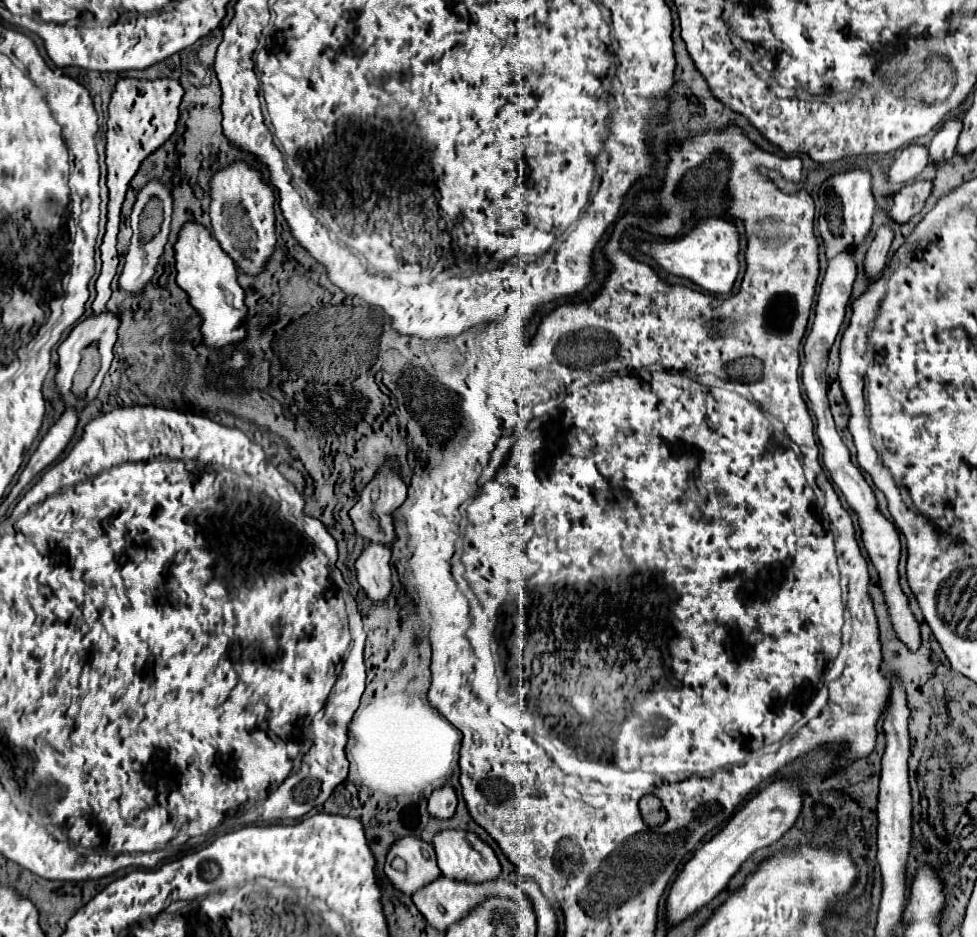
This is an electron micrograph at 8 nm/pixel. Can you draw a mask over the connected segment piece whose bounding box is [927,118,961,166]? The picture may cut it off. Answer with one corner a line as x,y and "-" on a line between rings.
951,118
945,122
945,126
935,134
933,142
929,144
929,160
933,166
939,166
941,162
947,162
955,154
955,144
959,138
961,118

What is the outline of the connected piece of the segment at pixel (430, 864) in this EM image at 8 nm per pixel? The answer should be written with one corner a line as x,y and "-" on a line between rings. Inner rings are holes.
415,836
401,838
391,846
385,862
385,874
391,884
407,896
413,896
417,890
435,882
441,876
433,846
-
395,858
405,860
405,872
399,872
391,866

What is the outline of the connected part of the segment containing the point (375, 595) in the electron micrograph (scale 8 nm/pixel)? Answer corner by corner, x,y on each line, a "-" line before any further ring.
365,544
363,554
359,556
355,568
357,568
357,580
363,586
367,598
373,604
381,604
391,594
391,550
379,548
377,544

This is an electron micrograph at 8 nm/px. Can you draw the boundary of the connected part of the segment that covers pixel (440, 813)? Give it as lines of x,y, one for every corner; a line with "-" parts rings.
443,786
439,790
435,790
429,798
429,814
433,818
439,818
439,820
447,820
455,814
455,806
457,806
457,796
455,796
455,790
451,786

